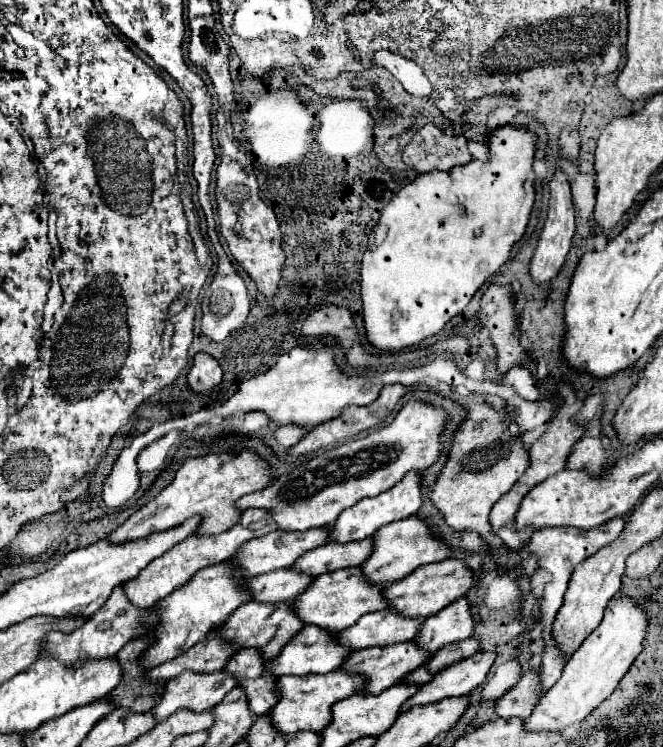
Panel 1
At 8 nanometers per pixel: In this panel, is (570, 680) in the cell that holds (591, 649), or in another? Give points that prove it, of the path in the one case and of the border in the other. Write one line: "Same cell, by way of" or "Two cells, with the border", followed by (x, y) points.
Same cell, by way of (588, 669)

